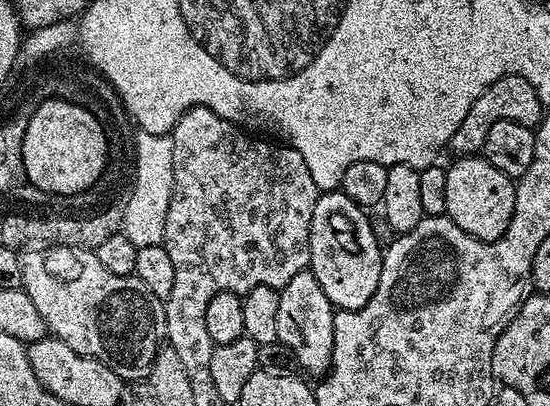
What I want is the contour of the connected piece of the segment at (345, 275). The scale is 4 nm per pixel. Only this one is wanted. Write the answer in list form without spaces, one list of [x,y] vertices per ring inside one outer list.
[[[324,192],[317,197],[314,216],[310,220],[311,272],[318,280],[318,284],[322,284],[322,292],[326,292],[333,307],[341,310],[361,310],[372,299],[378,288],[382,246],[377,239],[373,223],[368,223],[368,218],[364,214],[367,213],[343,192]]]

